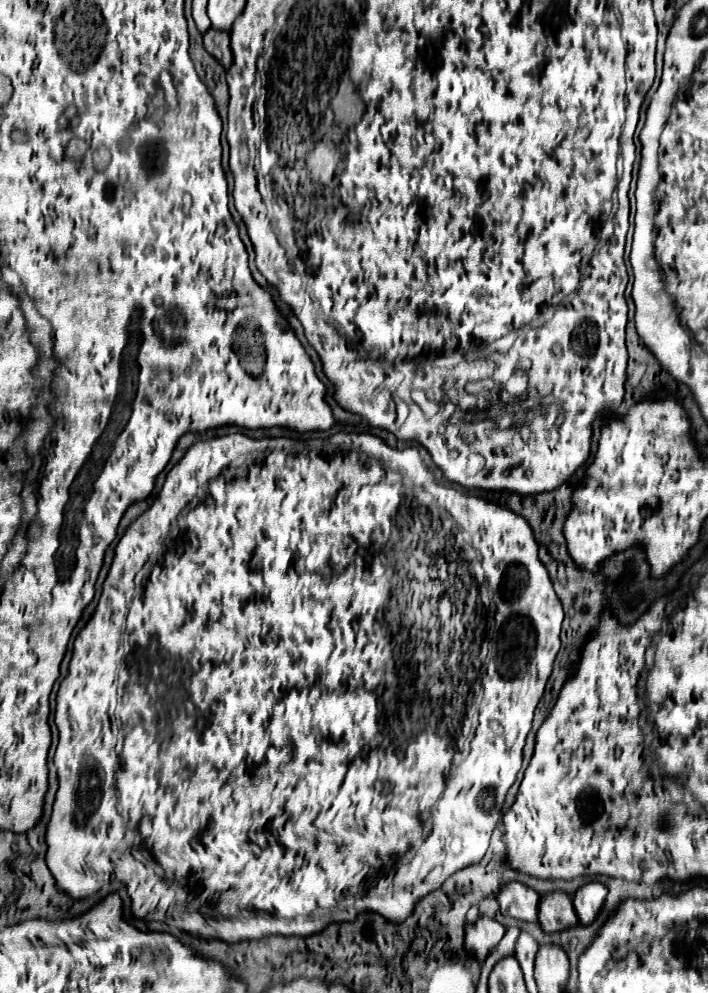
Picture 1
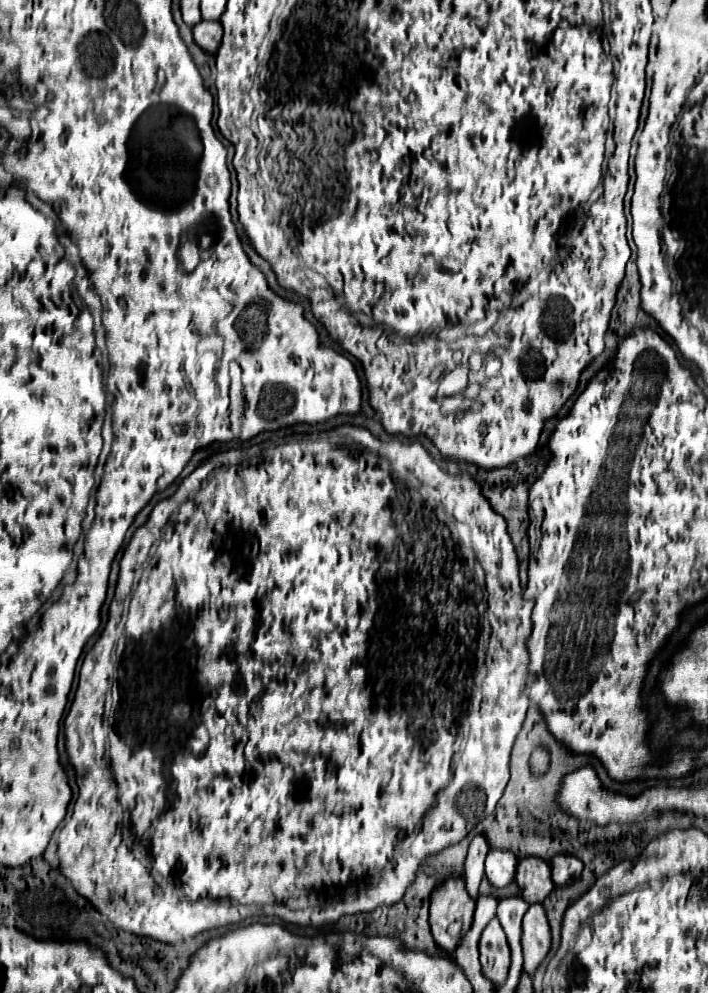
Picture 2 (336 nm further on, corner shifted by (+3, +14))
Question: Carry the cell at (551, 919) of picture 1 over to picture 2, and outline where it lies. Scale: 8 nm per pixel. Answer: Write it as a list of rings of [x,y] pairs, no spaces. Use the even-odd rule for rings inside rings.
[[[523,857],[517,863],[515,883],[529,903],[541,903],[553,889],[549,865],[539,857]]]

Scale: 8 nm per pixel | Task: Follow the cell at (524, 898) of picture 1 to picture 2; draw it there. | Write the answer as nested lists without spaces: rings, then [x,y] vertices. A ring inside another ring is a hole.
[[[489,849],[485,859],[485,875],[493,887],[505,887],[513,881],[517,857],[511,851]]]

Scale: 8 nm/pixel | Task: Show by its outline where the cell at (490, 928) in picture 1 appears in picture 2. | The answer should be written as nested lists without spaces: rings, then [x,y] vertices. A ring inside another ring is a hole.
[[[451,877],[445,879],[439,887],[431,893],[431,907],[429,907],[429,925],[431,935],[435,943],[447,951],[453,953],[459,939],[453,939],[447,933],[447,925],[453,921],[461,921],[461,935],[465,935],[473,923],[475,913],[475,899],[465,889],[463,877]]]

